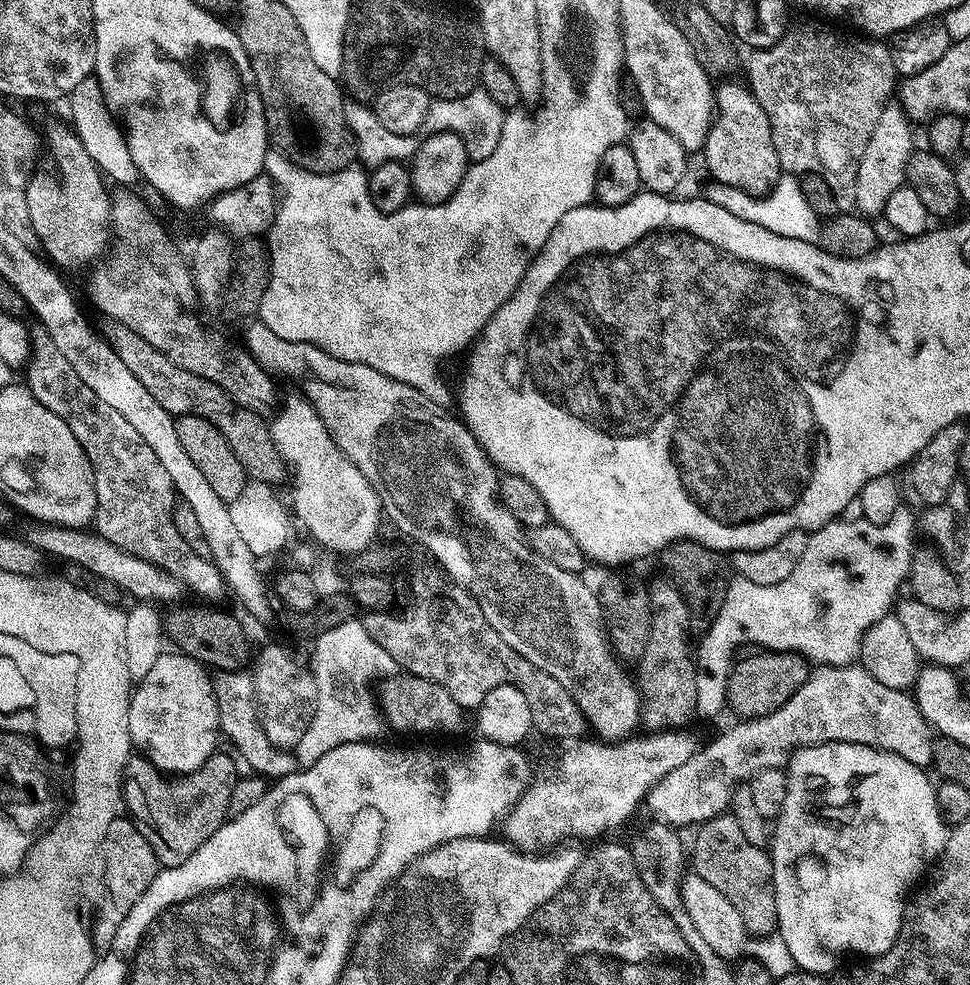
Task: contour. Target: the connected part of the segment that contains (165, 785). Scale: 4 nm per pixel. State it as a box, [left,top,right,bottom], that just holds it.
[122,750,237,868]

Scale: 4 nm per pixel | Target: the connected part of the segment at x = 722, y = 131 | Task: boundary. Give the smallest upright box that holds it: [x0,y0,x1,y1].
[702,80,782,198]

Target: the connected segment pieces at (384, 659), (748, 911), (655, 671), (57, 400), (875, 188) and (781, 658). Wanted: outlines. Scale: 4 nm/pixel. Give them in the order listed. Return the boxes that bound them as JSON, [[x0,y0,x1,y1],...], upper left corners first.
[[294,619,397,766],[690,814,776,937],[634,578,696,730],[26,330,225,598],[855,103,914,218],[724,650,810,718]]

